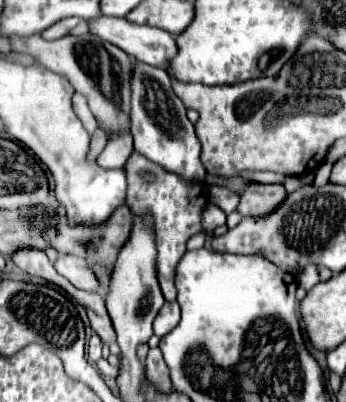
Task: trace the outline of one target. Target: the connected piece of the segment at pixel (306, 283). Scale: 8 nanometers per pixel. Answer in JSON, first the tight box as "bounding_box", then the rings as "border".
{"bounding_box":[297,266,319,290],"border":[[[305,266],[303,272],[297,276],[297,284],[305,290],[311,290],[319,282],[319,272],[317,266]]]}

